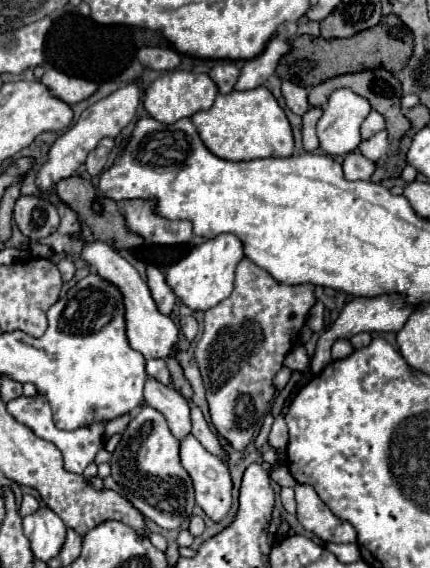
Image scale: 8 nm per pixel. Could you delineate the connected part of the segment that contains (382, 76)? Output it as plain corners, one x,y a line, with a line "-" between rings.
375,68
375,70
363,70
363,72
357,72
357,74
343,74
343,76
335,76
335,78
329,78
325,80
323,84
317,84
311,92
309,92
309,104
311,106
323,106
329,98
329,94
333,90
339,90
339,88
351,88
353,92
357,92
359,96
367,98
371,102
371,108
377,110
385,122
387,122
387,134
389,134
389,140
391,142
397,142
407,130
409,130
409,120
401,114
401,82
385,68

